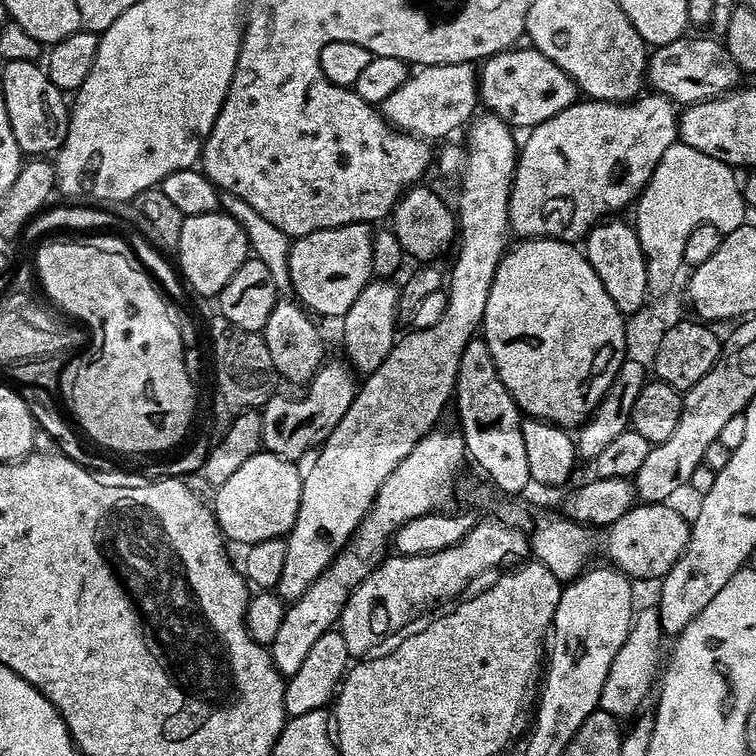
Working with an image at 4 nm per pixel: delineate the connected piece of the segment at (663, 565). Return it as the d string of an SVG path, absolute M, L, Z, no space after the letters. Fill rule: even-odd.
M637 503L618 522L609 524L606 529L608 537L604 540L604 552L608 555L607 563L620 569L633 581L659 581L668 573L670 566L678 562L682 550L688 541L689 521L671 503L646 504Z

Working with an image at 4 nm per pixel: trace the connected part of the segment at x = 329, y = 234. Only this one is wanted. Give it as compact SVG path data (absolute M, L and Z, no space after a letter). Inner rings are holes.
M337 224L334 228L323 228L305 236L295 237L288 250L288 273L292 283L291 291L296 292L295 299L309 313L315 314L317 317L336 316L336 318L342 318L346 314L346 310L350 310L352 300L358 298L358 294L362 294L362 290L373 275L373 235L373 229L367 224Z

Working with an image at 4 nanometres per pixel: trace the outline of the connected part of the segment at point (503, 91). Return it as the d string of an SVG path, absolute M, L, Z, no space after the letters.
M513 46L507 52L500 52L496 56L489 56L478 68L478 79L480 82L480 100L491 115L502 118L513 129L530 130L546 118L554 118L562 110L566 110L578 99L576 84L562 71L557 64L550 62L546 54L531 46Z

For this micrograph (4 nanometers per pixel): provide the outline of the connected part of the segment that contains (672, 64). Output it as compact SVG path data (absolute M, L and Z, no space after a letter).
M685 34L680 39L661 44L649 55L646 84L680 106L700 104L733 91L741 83L740 67L730 58L719 39L707 40L704 34Z

